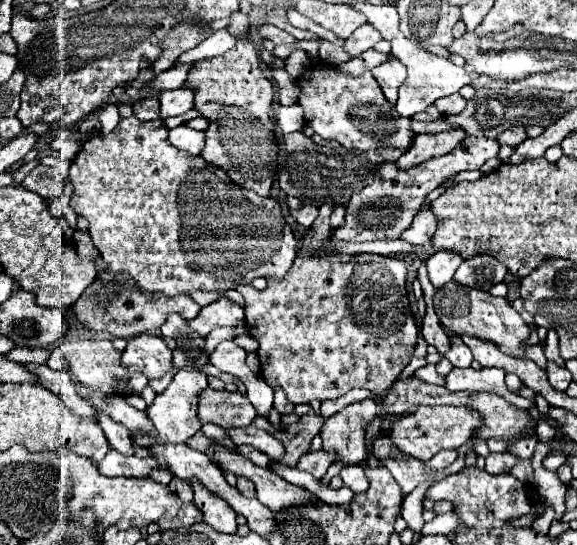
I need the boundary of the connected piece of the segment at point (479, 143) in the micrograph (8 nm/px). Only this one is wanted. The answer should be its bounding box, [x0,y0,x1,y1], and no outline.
[332,136,498,242]

